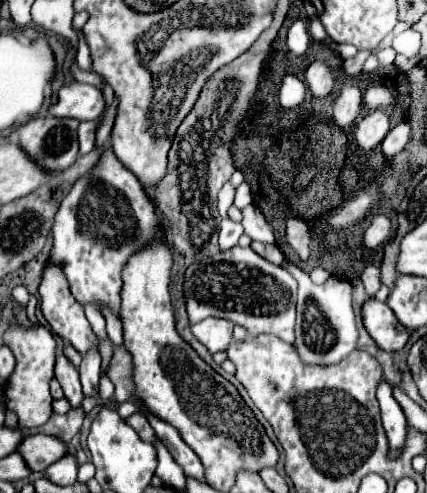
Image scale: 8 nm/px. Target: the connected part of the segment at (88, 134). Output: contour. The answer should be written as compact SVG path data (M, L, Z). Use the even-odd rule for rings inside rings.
M95 121L79 123L77 137L79 137L79 155L93 151L93 147L95 147Z

